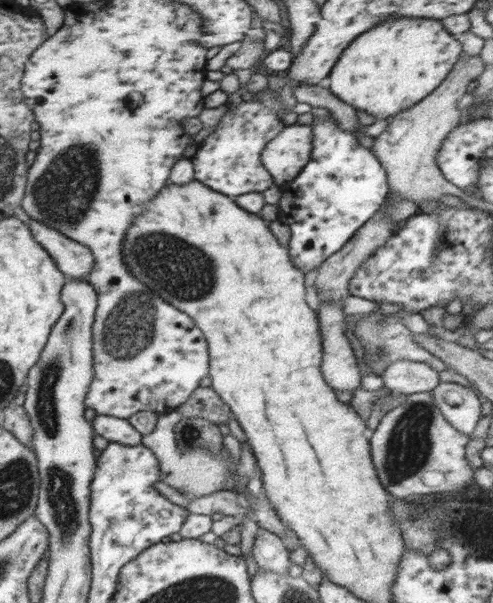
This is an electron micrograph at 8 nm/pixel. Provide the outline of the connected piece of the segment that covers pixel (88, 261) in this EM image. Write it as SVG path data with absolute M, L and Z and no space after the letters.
M26 214L21 220L30 227L34 238L54 259L62 274L71 280L87 280L89 278L95 260L88 247Z

